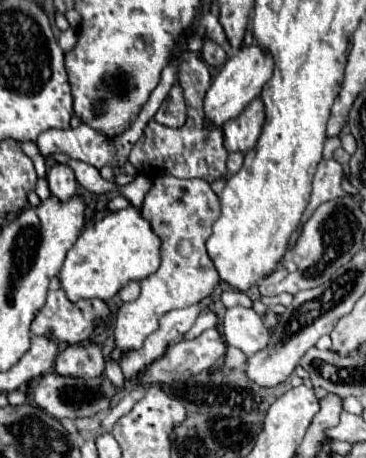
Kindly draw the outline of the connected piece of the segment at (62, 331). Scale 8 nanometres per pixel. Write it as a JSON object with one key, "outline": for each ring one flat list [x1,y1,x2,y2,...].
{"outline":[[55,290,55,292,49,292,47,294,47,302,45,306,37,312,33,324,31,324,31,332,37,334,37,336,45,336,45,334,55,334,55,336,49,336,57,342,69,342,69,344,77,344,77,342,83,342,91,336,93,328,95,328,95,322,97,320,107,320,109,316,109,308,103,300,79,300,79,302,71,302,67,300,67,296,63,294,63,290]]}

